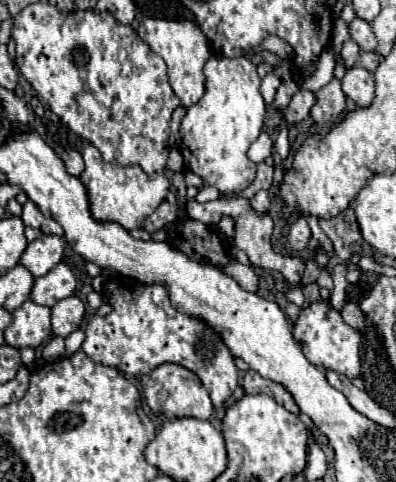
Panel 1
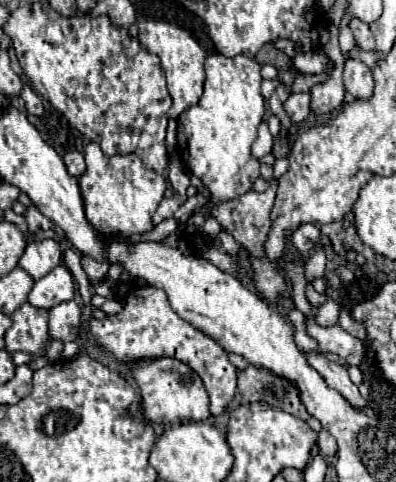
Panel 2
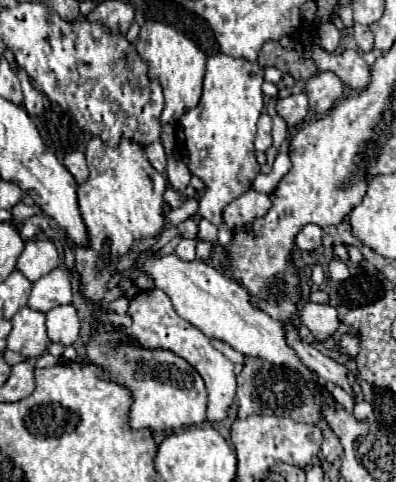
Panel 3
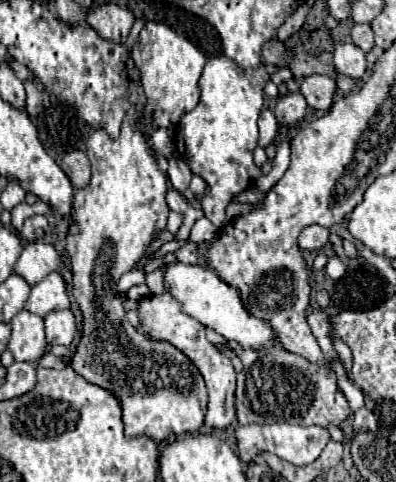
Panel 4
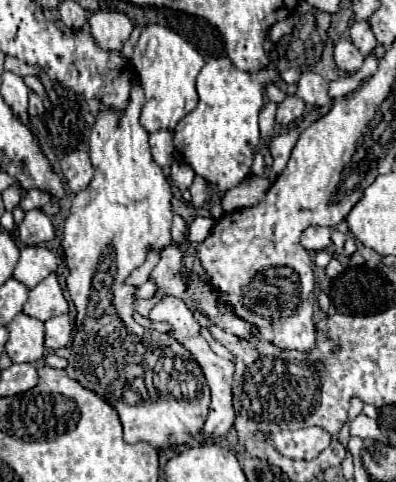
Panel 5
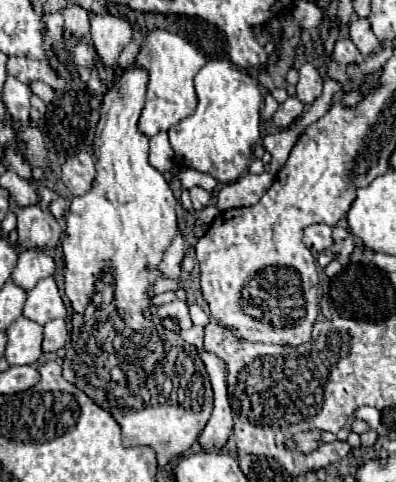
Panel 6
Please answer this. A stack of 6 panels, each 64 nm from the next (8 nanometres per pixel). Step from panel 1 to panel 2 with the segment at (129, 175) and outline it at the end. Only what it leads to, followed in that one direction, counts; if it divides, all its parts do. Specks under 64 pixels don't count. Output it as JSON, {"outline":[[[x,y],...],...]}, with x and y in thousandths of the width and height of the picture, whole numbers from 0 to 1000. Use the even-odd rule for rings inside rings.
{"outline":[[[227,295],[212,311],[217,357],[202,365],[202,398],[212,415],[212,440],[227,469],[258,490],[308,490],[328,494],[333,485],[369,485],[389,473],[384,448],[414,411],[419,369],[359,340],[343,320],[288,320],[263,324],[253,299]]]}

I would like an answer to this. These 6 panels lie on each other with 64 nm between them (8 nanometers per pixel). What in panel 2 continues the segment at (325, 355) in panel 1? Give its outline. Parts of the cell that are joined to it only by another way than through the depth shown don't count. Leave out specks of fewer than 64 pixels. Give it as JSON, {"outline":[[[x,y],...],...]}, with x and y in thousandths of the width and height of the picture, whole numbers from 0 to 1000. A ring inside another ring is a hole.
{"outline":[[[773,664],[773,676],[778,676],[778,693],[803,705],[813,730],[843,730],[874,743],[879,755],[894,755],[894,759],[909,755],[919,739],[919,714],[904,701],[869,689],[854,672],[838,680],[813,680],[793,664]]]}

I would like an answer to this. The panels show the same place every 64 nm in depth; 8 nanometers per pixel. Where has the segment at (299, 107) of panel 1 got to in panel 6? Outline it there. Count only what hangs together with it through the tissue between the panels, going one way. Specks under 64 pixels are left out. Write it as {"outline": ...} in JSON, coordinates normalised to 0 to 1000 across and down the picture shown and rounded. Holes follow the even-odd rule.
{"outline":[[[727,203],[727,207],[712,212],[707,224],[692,232],[692,241],[687,241],[692,261],[702,261],[702,266],[727,266],[727,261],[763,237],[763,224],[768,224],[768,216],[763,216],[758,207]]]}

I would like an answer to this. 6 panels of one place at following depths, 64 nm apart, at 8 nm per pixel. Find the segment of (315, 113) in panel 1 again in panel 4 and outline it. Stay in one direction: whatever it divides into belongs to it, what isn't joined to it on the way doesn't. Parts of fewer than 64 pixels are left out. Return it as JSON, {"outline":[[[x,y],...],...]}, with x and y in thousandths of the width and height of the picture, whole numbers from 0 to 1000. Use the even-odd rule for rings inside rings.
{"outline":[[[788,154],[788,158],[763,162],[758,195],[773,203],[778,220],[788,220],[798,228],[813,228],[813,232],[833,228],[838,207],[843,207],[843,191],[848,191],[848,170],[828,158]]]}

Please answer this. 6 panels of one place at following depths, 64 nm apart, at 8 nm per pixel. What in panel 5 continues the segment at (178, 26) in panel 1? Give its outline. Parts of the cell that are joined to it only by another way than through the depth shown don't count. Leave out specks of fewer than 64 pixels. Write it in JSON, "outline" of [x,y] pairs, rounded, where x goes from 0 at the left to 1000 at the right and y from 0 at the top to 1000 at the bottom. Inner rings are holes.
{"outline":[[[379,50],[359,62],[333,116],[333,133],[369,191],[369,216],[354,237],[354,257],[374,278],[399,274],[409,266],[434,270],[470,237],[495,224],[495,158],[518,129],[515,116],[495,98],[485,100],[460,75],[449,75],[429,58]]]}

